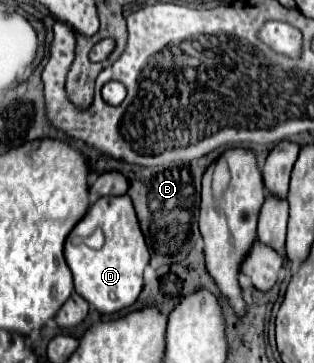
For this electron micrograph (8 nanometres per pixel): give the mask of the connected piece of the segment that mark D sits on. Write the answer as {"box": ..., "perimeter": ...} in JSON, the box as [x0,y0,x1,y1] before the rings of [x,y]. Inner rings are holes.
{"box":[65,195,149,313],"perimeter":[[[129,195],[101,197],[95,201],[71,231],[65,243],[65,259],[73,273],[75,291],[99,313],[117,313],[133,305],[143,287],[143,271],[149,265],[149,251]],[[95,229],[101,229],[105,235],[105,245],[101,249],[95,251],[85,245],[73,245],[75,237],[89,237]]]}

